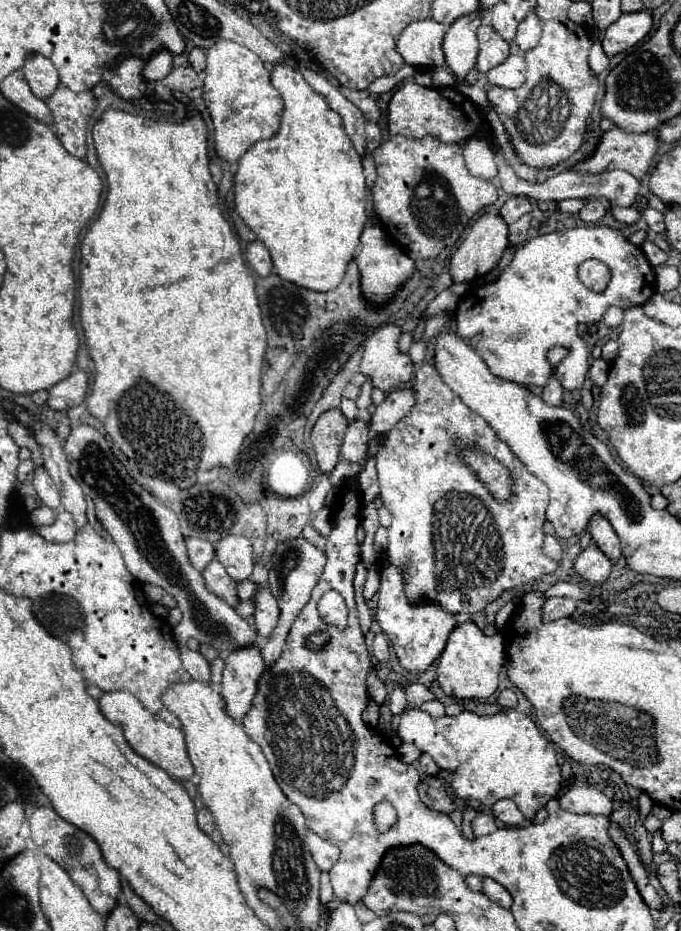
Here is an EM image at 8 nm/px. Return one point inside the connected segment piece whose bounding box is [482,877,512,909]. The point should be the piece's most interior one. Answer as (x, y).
(490, 888)

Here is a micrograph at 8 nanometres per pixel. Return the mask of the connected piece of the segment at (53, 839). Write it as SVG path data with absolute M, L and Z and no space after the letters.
M46 805L38 807L32 813L30 831L32 831L34 845L68 871L68 875L80 885L80 889L88 897L90 905L100 915L108 915L112 911L112 907L116 905L118 895L120 895L120 873L104 863L98 843L82 829L64 821L52 807L46 807Z

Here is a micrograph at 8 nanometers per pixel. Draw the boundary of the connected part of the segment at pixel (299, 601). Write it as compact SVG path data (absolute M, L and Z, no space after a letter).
M298 537L298 539L282 541L278 545L276 553L272 555L270 563L272 563L272 567L270 567L270 591L276 597L278 605L280 605L280 621L278 621L274 633L266 639L266 643L262 643L262 649L260 649L268 667L282 655L286 635L288 635L294 619L302 611L302 607L308 603L310 593L312 593L314 585L318 583L318 579L322 575L322 569L326 565L326 555L318 547L308 543L304 537Z

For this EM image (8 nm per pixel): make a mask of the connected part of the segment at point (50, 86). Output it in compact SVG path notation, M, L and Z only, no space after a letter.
M30 55L24 63L24 75L32 93L40 99L48 99L60 85L58 71L50 59L44 55Z

